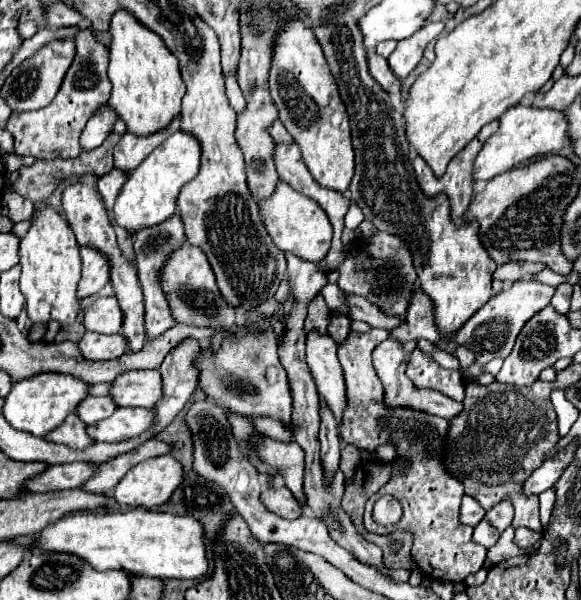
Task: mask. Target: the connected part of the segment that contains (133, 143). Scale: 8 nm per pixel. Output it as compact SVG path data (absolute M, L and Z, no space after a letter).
M180 116L164 128L164 132L156 132L156 136L132 136L130 132L120 138L120 142L114 148L114 166L122 170L134 170L164 138L168 138L172 132L180 128Z

